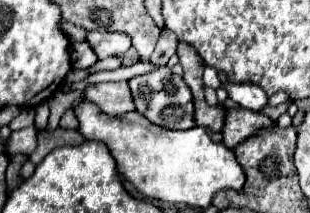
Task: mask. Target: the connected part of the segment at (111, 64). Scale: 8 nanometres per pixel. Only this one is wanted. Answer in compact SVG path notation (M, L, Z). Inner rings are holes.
M113 56L113 58L105 58L105 60L99 60L95 66L91 66L89 70L91 72L97 72L97 70L115 70L121 66L121 58L119 56Z

